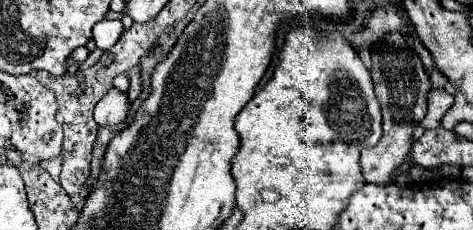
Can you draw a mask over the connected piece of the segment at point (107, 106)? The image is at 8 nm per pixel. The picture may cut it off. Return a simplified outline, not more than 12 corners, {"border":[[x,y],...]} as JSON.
{"border":[[109,90],[95,106],[99,126],[127,120],[131,102],[127,92]]}

